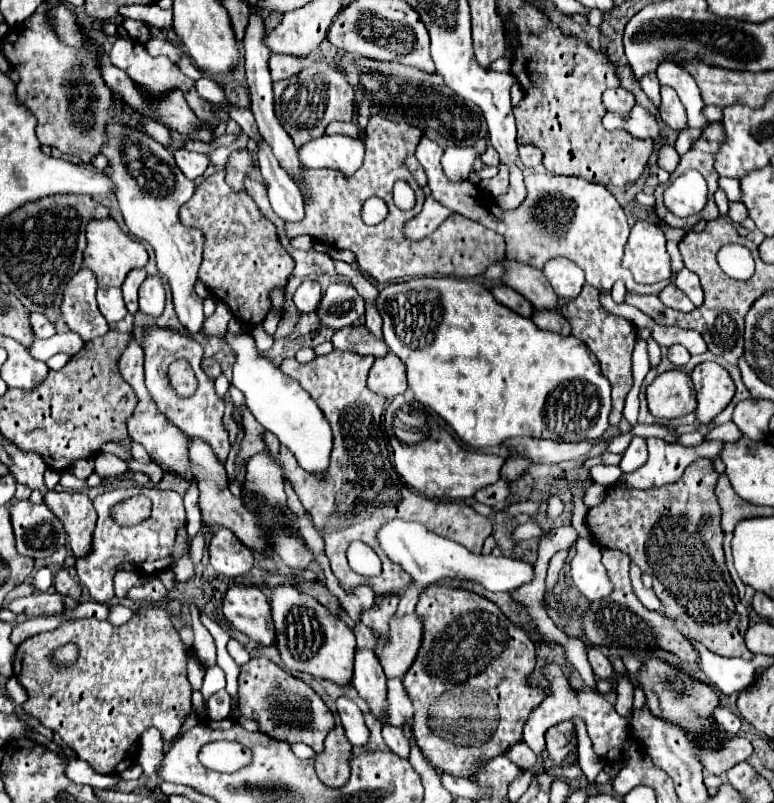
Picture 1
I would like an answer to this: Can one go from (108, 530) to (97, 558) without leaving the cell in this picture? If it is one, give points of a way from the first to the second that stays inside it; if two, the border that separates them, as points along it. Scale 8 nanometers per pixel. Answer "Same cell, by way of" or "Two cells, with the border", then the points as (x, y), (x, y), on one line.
Same cell, by way of (107, 544)

